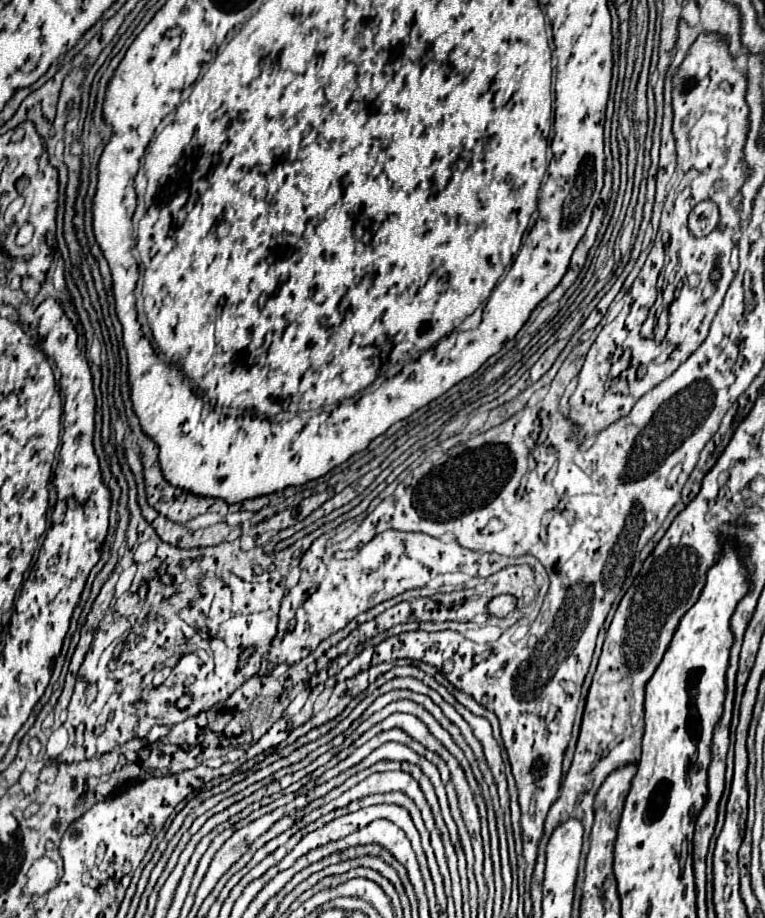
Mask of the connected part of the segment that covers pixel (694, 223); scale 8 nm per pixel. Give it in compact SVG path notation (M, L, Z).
M712 200L700 202L688 216L688 228L694 232L694 236L706 236L718 226L720 214Z

